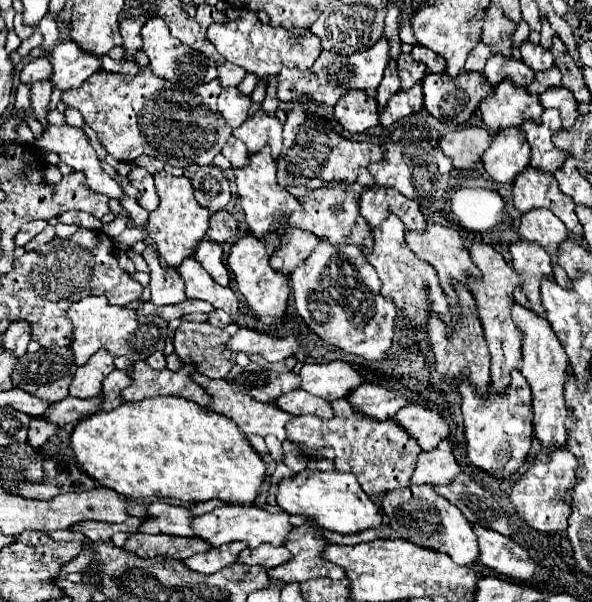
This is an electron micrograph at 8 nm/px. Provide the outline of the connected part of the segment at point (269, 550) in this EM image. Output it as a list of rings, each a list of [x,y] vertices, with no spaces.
[[[264,543],[264,547],[256,547],[256,551],[240,551],[236,563],[244,565],[262,565],[262,567],[276,567],[288,559],[288,549],[286,547],[272,547],[270,543]]]

